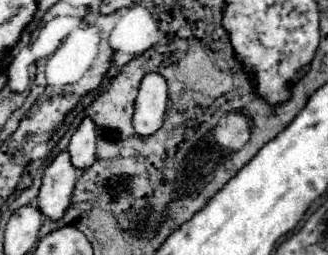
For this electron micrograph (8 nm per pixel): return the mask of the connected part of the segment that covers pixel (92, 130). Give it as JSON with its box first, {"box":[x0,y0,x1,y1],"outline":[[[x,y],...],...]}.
{"box":[69,117,99,169],"outline":[[[83,117],[81,125],[75,129],[69,141],[69,155],[75,167],[87,169],[95,161],[95,139],[99,135],[99,127],[91,117]]]}

